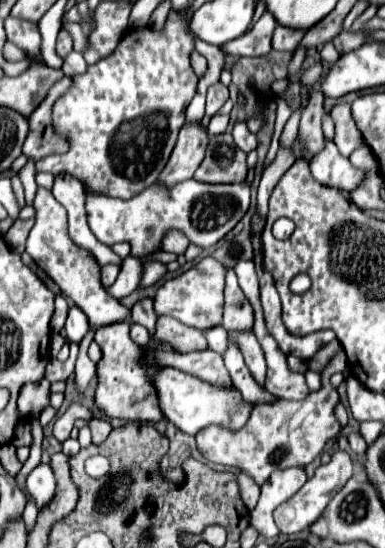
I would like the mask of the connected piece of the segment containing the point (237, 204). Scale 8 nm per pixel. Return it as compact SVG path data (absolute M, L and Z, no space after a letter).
M194 178L184 180L172 188L164 188L162 184L154 182L152 186L146 188L146 192L140 192L138 196L130 200L120 200L120 198L108 198L108 196L96 196L86 192L86 212L88 212L88 224L94 236L104 242L106 246L112 246L116 242L128 242L132 252L130 256L142 260L162 248L162 238L170 230L180 230L184 232L192 244L200 248L210 248L218 244L248 212L250 208L250 186L246 182L242 184L204 184Z

